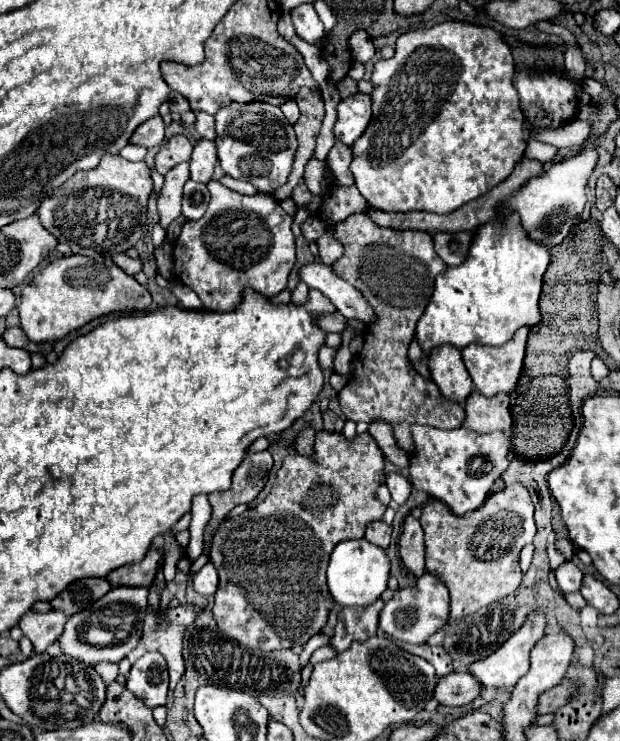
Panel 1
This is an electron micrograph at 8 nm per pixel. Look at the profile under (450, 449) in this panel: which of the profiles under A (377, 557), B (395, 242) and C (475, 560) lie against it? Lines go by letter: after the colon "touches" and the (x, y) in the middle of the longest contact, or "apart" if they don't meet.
A: apart
B: touches (428, 425)
C: touches (448, 506)

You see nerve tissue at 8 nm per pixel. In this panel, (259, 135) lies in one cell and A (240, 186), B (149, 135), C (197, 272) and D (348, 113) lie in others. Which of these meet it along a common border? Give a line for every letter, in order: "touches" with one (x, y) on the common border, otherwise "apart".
A: touches (243, 179)
B: apart
C: touches (265, 193)
D: apart

